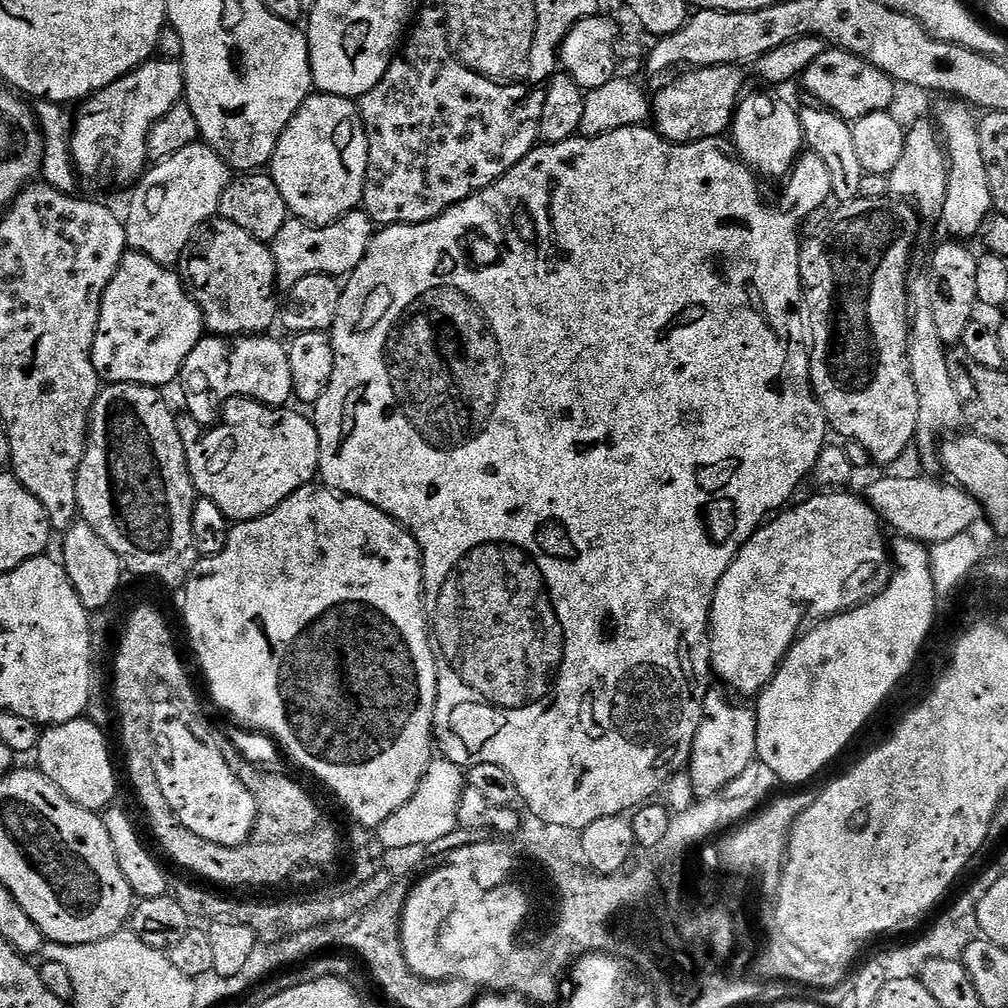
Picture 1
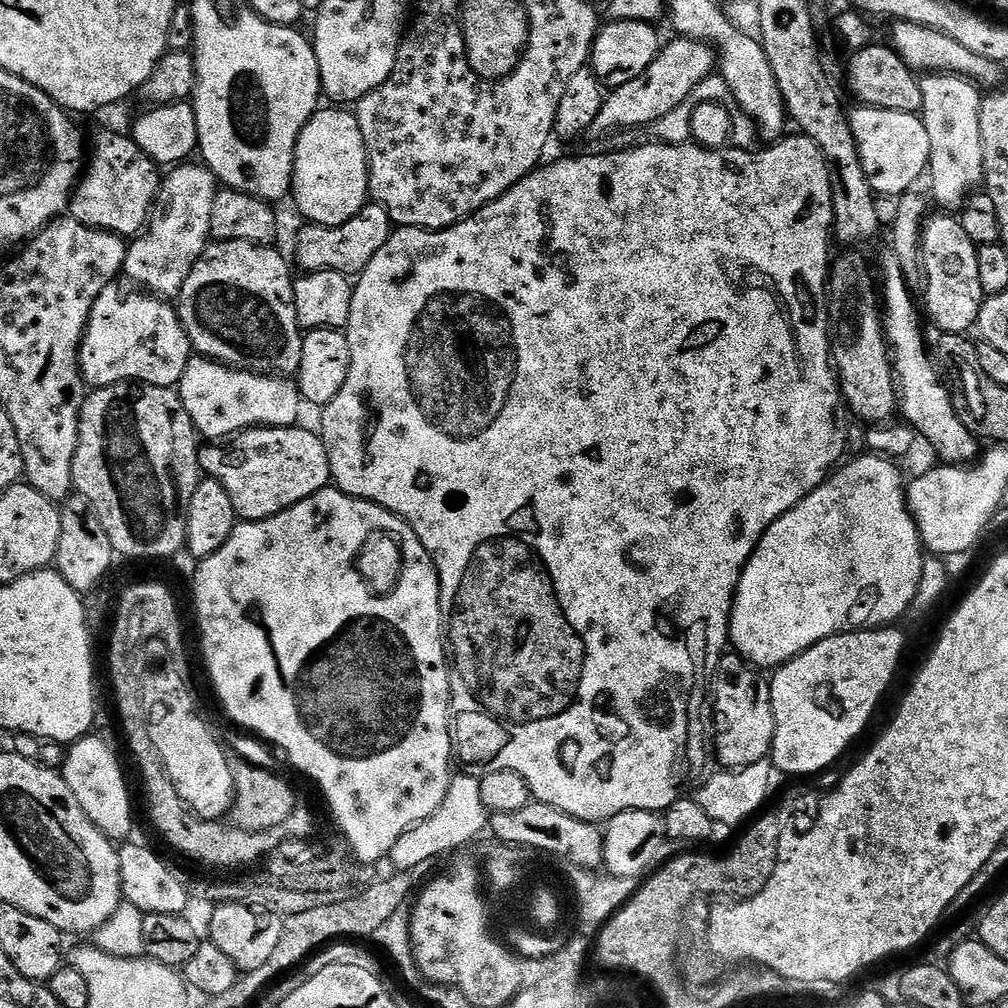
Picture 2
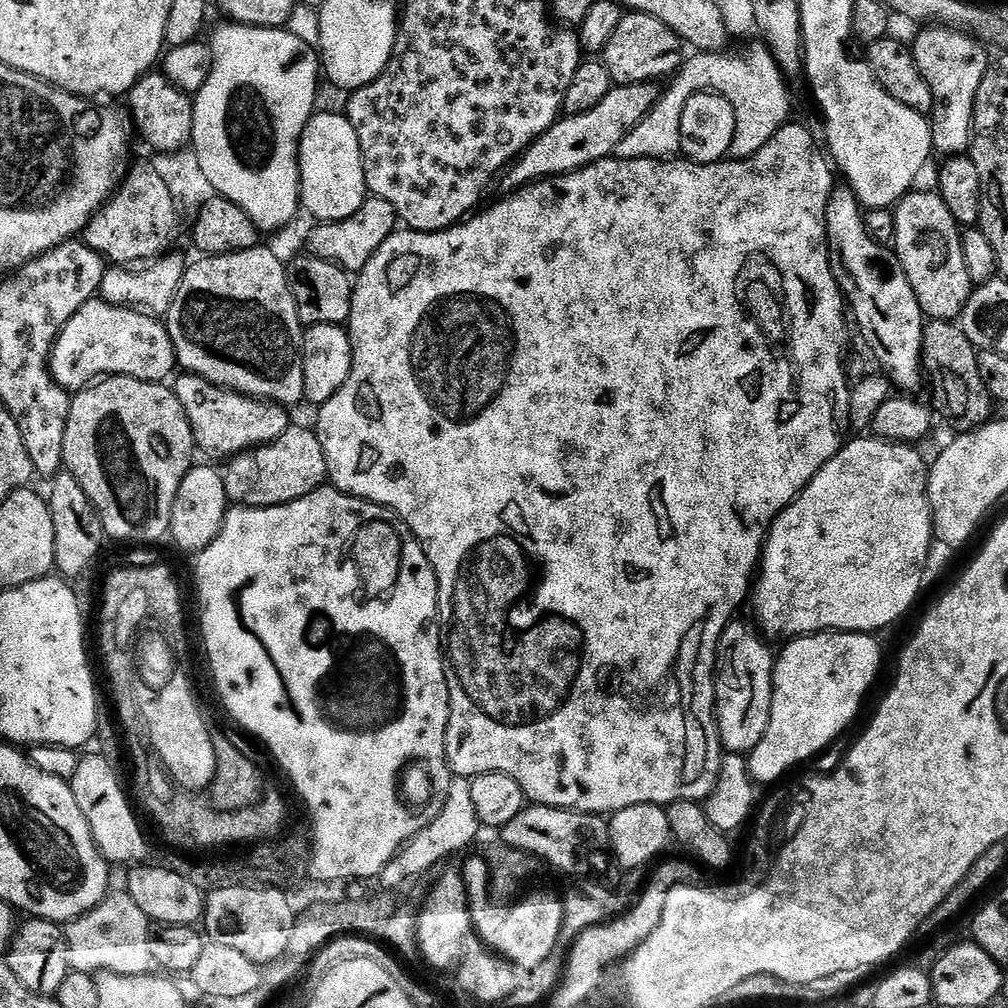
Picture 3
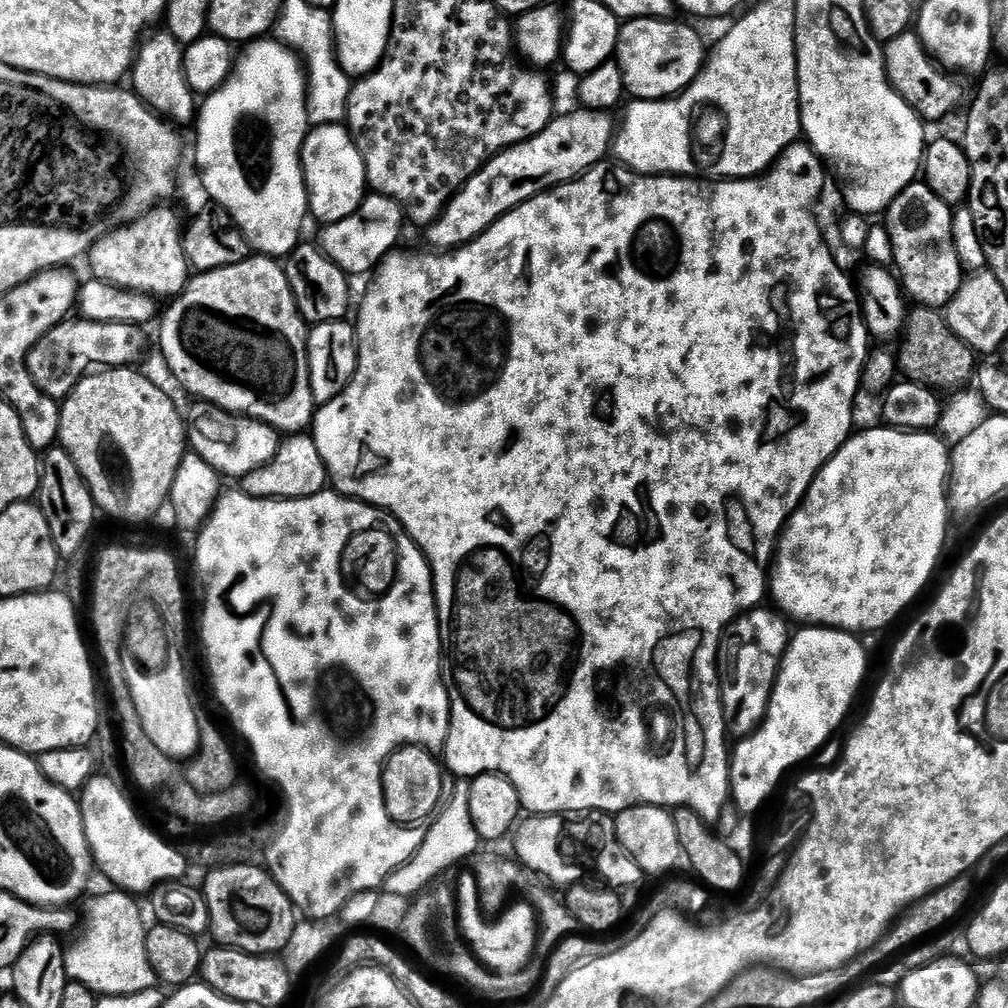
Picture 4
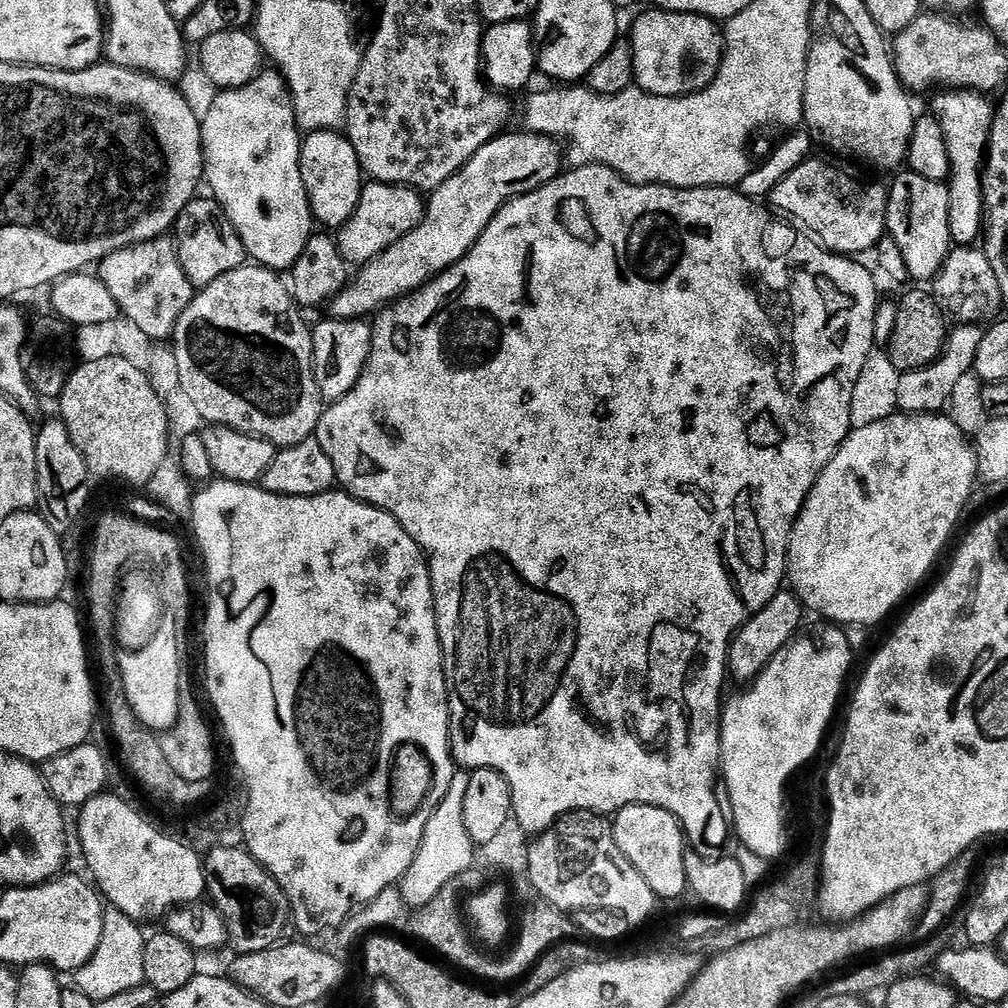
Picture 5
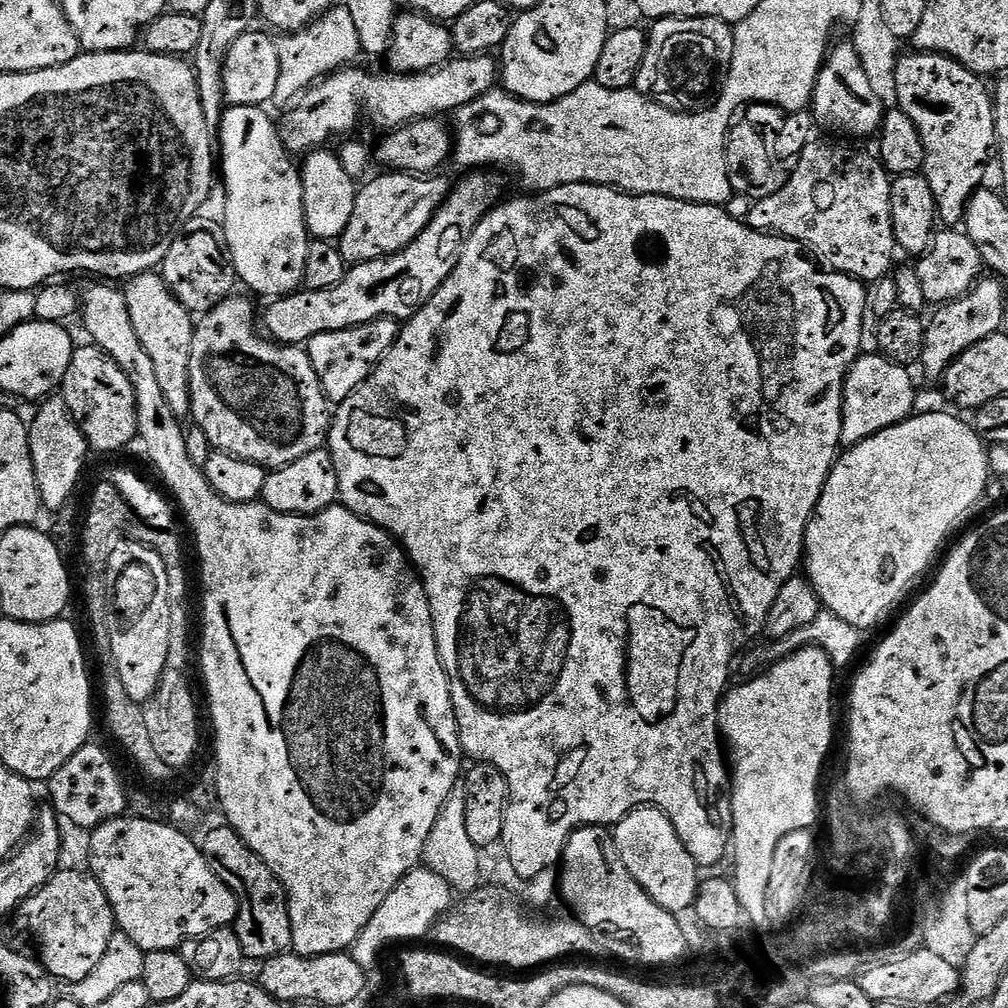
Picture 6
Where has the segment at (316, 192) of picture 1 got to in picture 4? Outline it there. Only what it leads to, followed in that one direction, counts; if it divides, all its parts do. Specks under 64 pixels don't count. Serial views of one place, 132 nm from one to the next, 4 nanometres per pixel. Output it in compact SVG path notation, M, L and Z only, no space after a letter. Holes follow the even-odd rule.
M343 123L313 127L305 135L304 145L300 148L300 165L304 167L304 184L308 188L308 210L313 221L320 220L321 225L333 224L354 214L364 201L368 183L368 175L364 173L364 159L356 143L352 141L352 133Z

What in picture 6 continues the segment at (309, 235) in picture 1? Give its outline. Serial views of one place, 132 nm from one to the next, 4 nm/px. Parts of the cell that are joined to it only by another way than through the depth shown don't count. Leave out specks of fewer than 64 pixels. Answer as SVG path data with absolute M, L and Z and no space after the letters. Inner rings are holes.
M392 172L380 176L377 180L369 179L368 185L356 193L354 214L350 226L340 235L338 247L345 264L365 264L367 260L380 260L383 256L393 256L401 252L434 218L436 211L448 198L450 184L440 174L429 178L424 174L405 174Z

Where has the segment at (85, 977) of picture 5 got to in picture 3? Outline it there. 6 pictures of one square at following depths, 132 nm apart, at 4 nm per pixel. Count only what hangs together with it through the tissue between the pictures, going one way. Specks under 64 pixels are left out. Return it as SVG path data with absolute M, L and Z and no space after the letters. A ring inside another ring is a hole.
M120 890L113 896L105 895L97 899L88 911L81 916L75 916L73 920L63 925L64 944L68 948L68 966L73 972L87 972L99 974L101 972L113 972L119 976L150 976L157 971L154 957L150 955L150 921L142 910L138 910L138 902L130 898L127 891Z

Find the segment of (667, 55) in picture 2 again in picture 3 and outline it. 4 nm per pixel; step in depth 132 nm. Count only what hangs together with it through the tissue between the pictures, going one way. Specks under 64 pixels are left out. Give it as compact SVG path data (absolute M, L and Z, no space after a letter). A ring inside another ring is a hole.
M648 84L614 86L606 98L598 102L598 106L577 116L565 115L557 119L551 128L546 129L507 165L503 173L505 186L508 190L519 190L535 181L576 172L587 164L609 159L619 149L624 133L630 131L651 107L654 93L650 89Z

